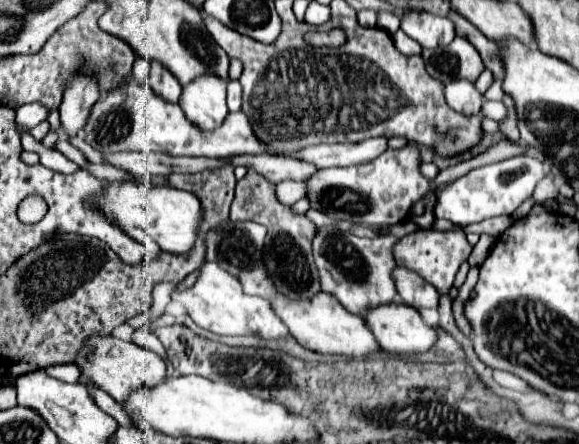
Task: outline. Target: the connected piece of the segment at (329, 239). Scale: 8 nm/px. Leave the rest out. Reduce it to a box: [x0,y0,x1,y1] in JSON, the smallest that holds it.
[313,224,397,314]

